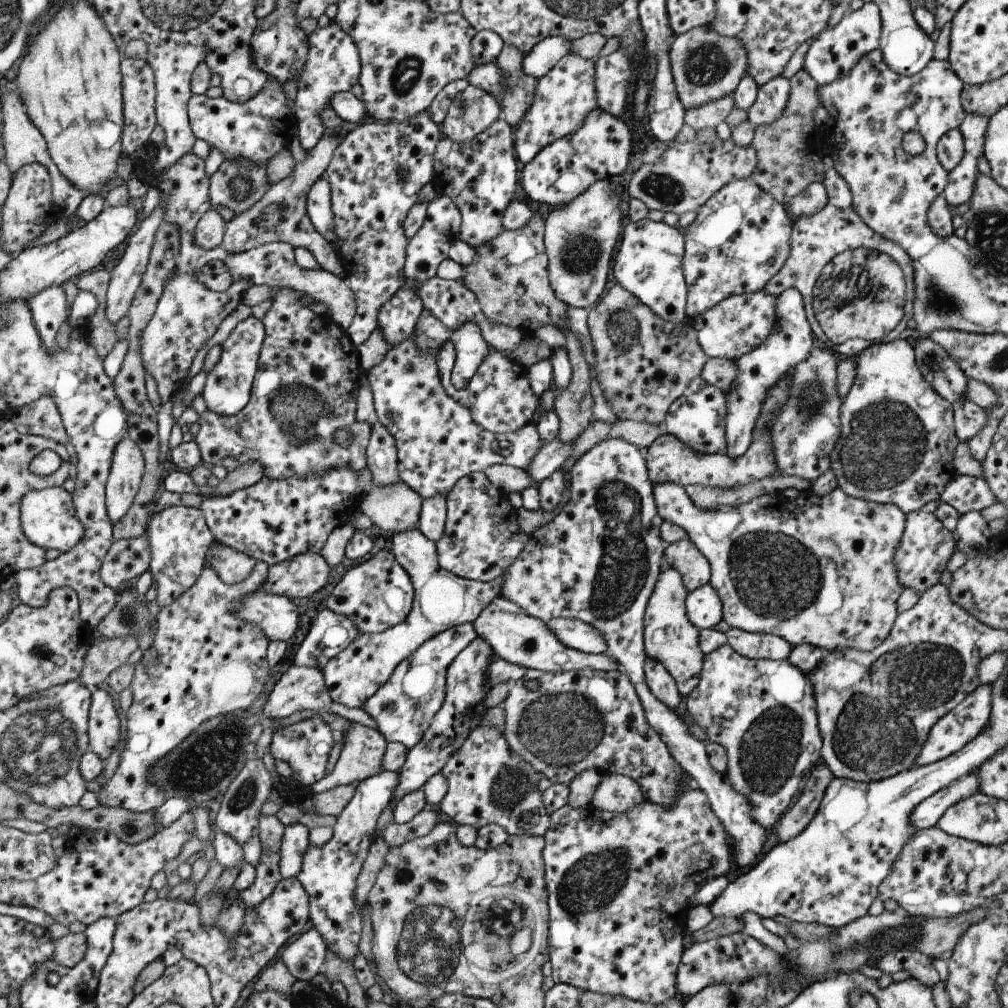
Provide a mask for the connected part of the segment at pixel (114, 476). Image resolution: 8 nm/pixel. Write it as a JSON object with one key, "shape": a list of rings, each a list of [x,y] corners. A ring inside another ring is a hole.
{"shape":[[[125,436],[113,450],[111,464],[104,488],[104,504],[113,525],[129,510],[143,474],[144,462],[141,450]]]}

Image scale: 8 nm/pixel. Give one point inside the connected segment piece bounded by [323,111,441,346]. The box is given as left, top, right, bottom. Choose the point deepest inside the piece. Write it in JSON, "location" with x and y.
{"location":[375,173]}

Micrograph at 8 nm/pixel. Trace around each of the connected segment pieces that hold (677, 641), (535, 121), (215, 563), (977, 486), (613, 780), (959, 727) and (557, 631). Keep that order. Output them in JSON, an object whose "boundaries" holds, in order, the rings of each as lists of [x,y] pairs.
{"boundaries":[[[[663,566],[657,574],[651,596],[644,608],[642,632],[646,656],[666,668],[682,698],[697,686],[704,655],[699,648],[699,629],[691,624],[685,614],[686,596],[679,572]]],[[[566,54],[560,58],[551,70],[537,79],[533,90],[533,102],[523,118],[514,128],[514,143],[516,159],[527,164],[541,148],[555,142],[557,138],[571,136],[581,124],[583,118],[597,110],[595,102],[594,63],[589,59]]],[[[211,542],[205,554],[204,567],[213,569],[217,578],[226,585],[245,580],[255,566],[255,560],[231,547]]],[[[957,474],[943,488],[939,500],[955,508],[959,515],[997,502],[983,479]]],[[[602,773],[590,805],[600,811],[619,814],[626,813],[643,802],[643,792],[639,790],[639,784],[635,780],[625,775]]],[[[991,684],[977,686],[975,690],[971,691],[971,694],[963,698],[963,702],[959,702],[957,706],[954,706],[931,726],[923,746],[918,750],[913,768],[927,766],[938,760],[943,760],[946,756],[951,756],[951,754],[961,750],[967,742],[971,742],[988,723],[989,712],[991,712],[989,706],[991,706]]],[[[551,618],[544,622],[545,628],[551,630],[555,640],[567,648],[587,654],[607,653],[603,635],[593,626],[577,619]]]]}

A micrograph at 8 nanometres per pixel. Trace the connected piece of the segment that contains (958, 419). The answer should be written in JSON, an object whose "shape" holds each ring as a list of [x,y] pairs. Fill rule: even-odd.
{"shape":[[[962,399],[952,404],[952,422],[957,440],[967,442],[987,424],[987,414],[977,404]]]}

